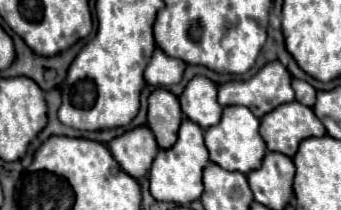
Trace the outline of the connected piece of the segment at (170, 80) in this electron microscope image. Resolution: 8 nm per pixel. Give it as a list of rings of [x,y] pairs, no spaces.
[[[156,49],[144,71],[144,79],[152,87],[170,87],[174,83],[180,83],[184,69],[186,69],[184,61],[172,59],[164,55],[160,49]]]

